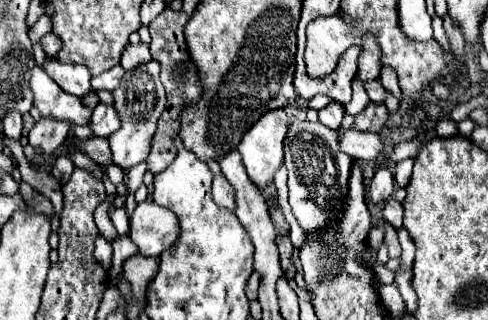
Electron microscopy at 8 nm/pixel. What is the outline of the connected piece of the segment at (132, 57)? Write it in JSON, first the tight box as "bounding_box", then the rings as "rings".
{"bounding_box":[120,44,152,70],"rings":[[[128,44],[126,46],[126,50],[122,52],[122,58],[120,58],[120,66],[124,68],[124,70],[132,70],[134,66],[140,66],[140,64],[146,64],[146,62],[150,62],[152,60],[152,56],[150,56],[150,50],[148,50],[148,46],[146,44],[138,44],[138,46],[132,46],[132,44]]]}

